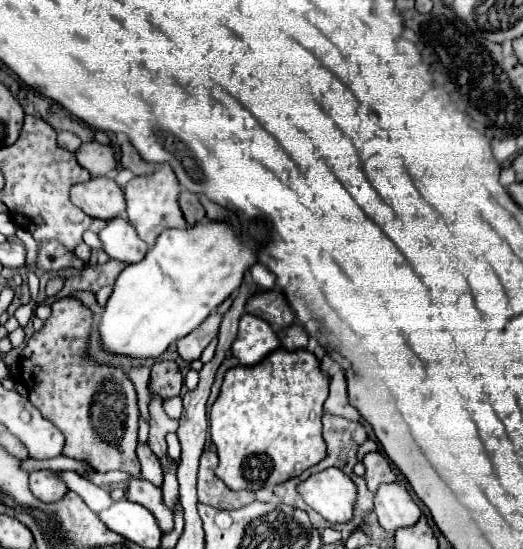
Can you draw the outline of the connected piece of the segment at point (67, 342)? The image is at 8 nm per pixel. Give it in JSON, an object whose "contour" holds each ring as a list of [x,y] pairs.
{"contour":[[[67,296],[51,304],[51,316],[43,328],[31,336],[19,356],[23,382],[29,386],[31,404],[53,422],[65,436],[63,454],[91,464],[97,472],[121,470],[131,478],[127,482],[127,498],[151,510],[163,532],[173,530],[173,514],[163,504],[161,490],[143,480],[141,462],[137,460],[137,426],[139,406],[133,382],[119,368],[95,366],[85,356],[85,344],[91,328],[91,310]]]}

